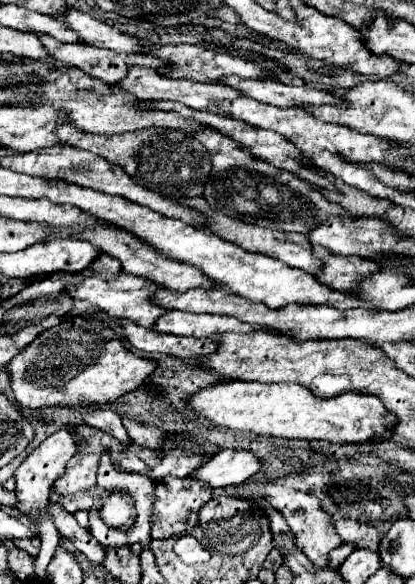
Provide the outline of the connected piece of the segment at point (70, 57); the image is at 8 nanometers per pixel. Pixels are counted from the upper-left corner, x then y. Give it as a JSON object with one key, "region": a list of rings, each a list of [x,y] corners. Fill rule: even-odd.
{"region":[[[37,35],[39,41],[45,45],[45,49],[49,51],[51,57],[55,57],[59,63],[63,65],[69,65],[69,67],[77,67],[81,71],[85,71],[87,75],[91,77],[97,77],[109,85],[117,85],[127,73],[129,73],[129,67],[151,67],[151,69],[161,69],[161,67],[169,67],[167,61],[163,59],[157,59],[153,55],[125,55],[125,53],[115,53],[115,51],[109,51],[109,49],[99,49],[99,47],[93,47],[93,45],[73,45],[73,43],[59,43],[57,39],[49,37],[49,35]]]}

